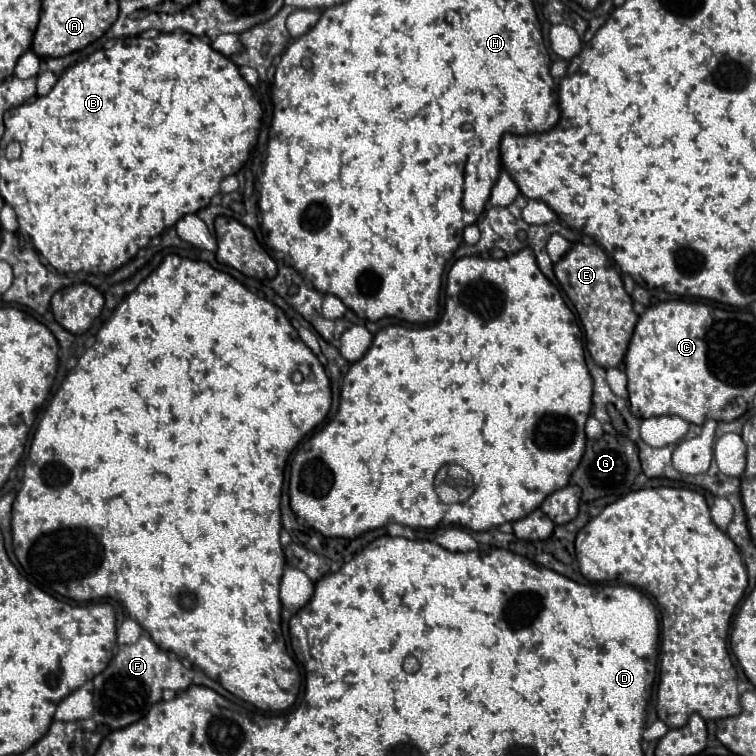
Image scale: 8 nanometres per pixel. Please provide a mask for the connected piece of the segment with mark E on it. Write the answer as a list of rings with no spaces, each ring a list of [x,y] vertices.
[[[581,242],[573,244],[571,250],[555,264],[553,270],[555,270],[555,278],[559,280],[561,288],[565,290],[565,294],[569,296],[569,300],[573,302],[579,314],[587,338],[587,350],[593,356],[595,364],[603,368],[619,366],[625,358],[633,328],[639,318],[633,312],[631,296],[623,290],[619,272],[615,268],[611,272],[609,260],[599,246],[595,244],[585,246]]]

